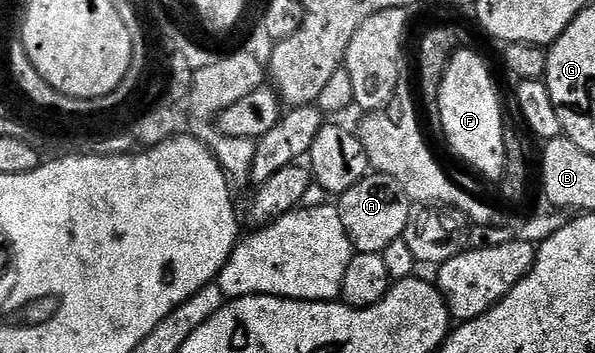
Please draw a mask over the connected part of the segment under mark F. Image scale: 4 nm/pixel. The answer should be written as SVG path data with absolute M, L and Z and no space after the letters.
M467 46L451 55L443 72L443 81L437 97L439 124L447 144L472 168L487 180L502 181L505 170L505 125L499 92L487 64Z

